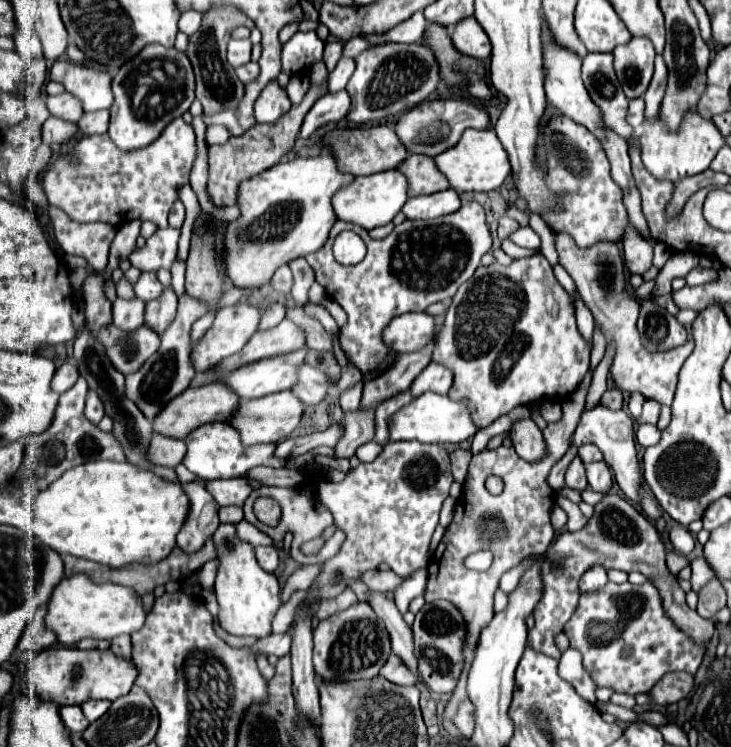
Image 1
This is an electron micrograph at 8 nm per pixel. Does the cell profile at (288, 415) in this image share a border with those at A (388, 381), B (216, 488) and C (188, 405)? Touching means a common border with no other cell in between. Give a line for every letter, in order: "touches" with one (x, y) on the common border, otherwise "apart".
A: apart
B: apart
C: touches (235, 410)

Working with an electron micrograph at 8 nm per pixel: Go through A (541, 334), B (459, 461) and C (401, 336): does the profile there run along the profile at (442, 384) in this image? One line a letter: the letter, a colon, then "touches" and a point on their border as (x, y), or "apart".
A: touches (450, 370)
B: apart
C: apart

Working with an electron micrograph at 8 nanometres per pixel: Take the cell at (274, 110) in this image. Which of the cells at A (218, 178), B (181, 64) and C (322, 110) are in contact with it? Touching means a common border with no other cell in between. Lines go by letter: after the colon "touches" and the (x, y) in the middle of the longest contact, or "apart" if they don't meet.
A: touches (278, 119)
B: apart
C: apart

